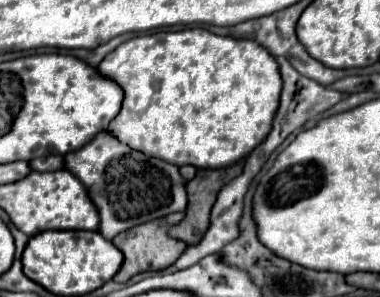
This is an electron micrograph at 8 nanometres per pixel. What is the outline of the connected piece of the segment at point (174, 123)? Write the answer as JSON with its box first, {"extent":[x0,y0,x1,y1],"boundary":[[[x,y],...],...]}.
{"extent":[98,29,282,169],"boundary":[[[206,29],[160,31],[134,37],[116,47],[98,71],[124,91],[120,113],[110,131],[122,143],[172,165],[194,165],[198,169],[220,169],[246,157],[272,127],[278,109],[282,79],[274,57],[256,41],[220,37]]]}

